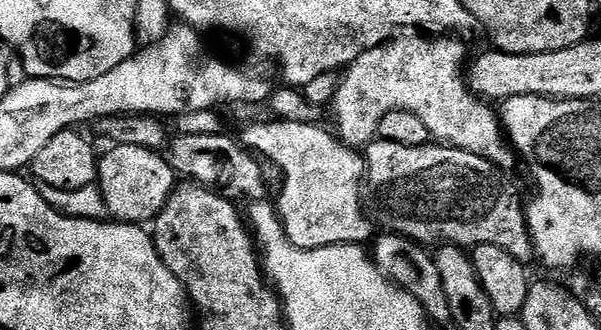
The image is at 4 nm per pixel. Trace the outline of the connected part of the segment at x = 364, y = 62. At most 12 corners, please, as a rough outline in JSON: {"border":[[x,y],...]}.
{"border":[[408,31],[358,55],[330,104],[367,146],[405,109],[437,142],[518,165],[466,80],[456,35]]}

